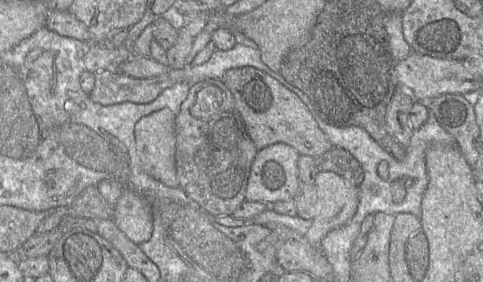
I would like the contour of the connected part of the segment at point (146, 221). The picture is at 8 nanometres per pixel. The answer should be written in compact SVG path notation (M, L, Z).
M125 188L112 217L115 225L136 244L148 241L153 233L152 207L131 188Z

